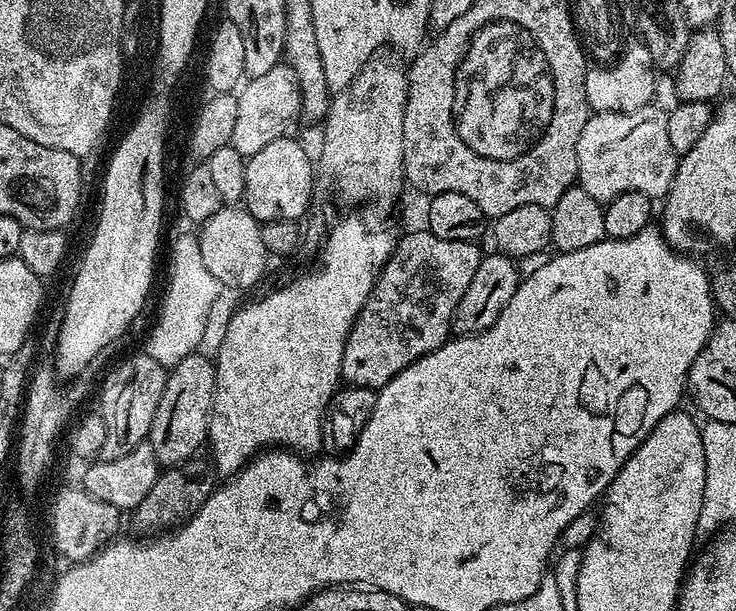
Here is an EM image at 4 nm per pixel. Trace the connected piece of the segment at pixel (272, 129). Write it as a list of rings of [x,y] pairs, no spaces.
[[[278,66],[262,74],[262,78],[248,80],[236,96],[238,118],[234,118],[232,148],[245,158],[258,154],[258,150],[270,146],[270,142],[289,131],[288,127],[302,116],[302,97],[296,76],[291,68]]]

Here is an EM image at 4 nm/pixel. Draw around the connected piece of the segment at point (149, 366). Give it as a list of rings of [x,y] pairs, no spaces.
[[[143,354],[132,356],[111,369],[112,377],[99,389],[100,405],[98,411],[108,424],[106,426],[106,442],[102,442],[99,459],[114,462],[114,458],[122,458],[122,454],[130,454],[134,446],[145,443],[148,432],[152,429],[154,414],[158,410],[158,402],[162,402],[162,390],[168,381],[168,372],[154,358]]]

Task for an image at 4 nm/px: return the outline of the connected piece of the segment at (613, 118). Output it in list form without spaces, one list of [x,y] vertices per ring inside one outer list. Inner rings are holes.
[[[649,106],[647,108],[639,108],[633,112],[597,112],[589,115],[586,126],[582,130],[582,138],[578,138],[578,184],[579,187],[586,190],[586,194],[590,194],[590,198],[607,202],[618,198],[618,194],[626,194],[627,192],[641,192],[653,198],[667,197],[672,183],[676,177],[676,165],[678,163],[678,154],[674,150],[674,146],[670,146],[670,133],[666,130],[666,122],[668,121],[668,112],[665,109],[656,108],[657,106]]]

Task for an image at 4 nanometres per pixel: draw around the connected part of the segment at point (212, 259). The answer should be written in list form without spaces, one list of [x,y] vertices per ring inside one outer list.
[[[222,206],[214,218],[210,218],[199,229],[202,259],[214,278],[225,289],[252,288],[264,276],[270,257],[266,246],[262,246],[261,221],[254,219],[243,206]]]

